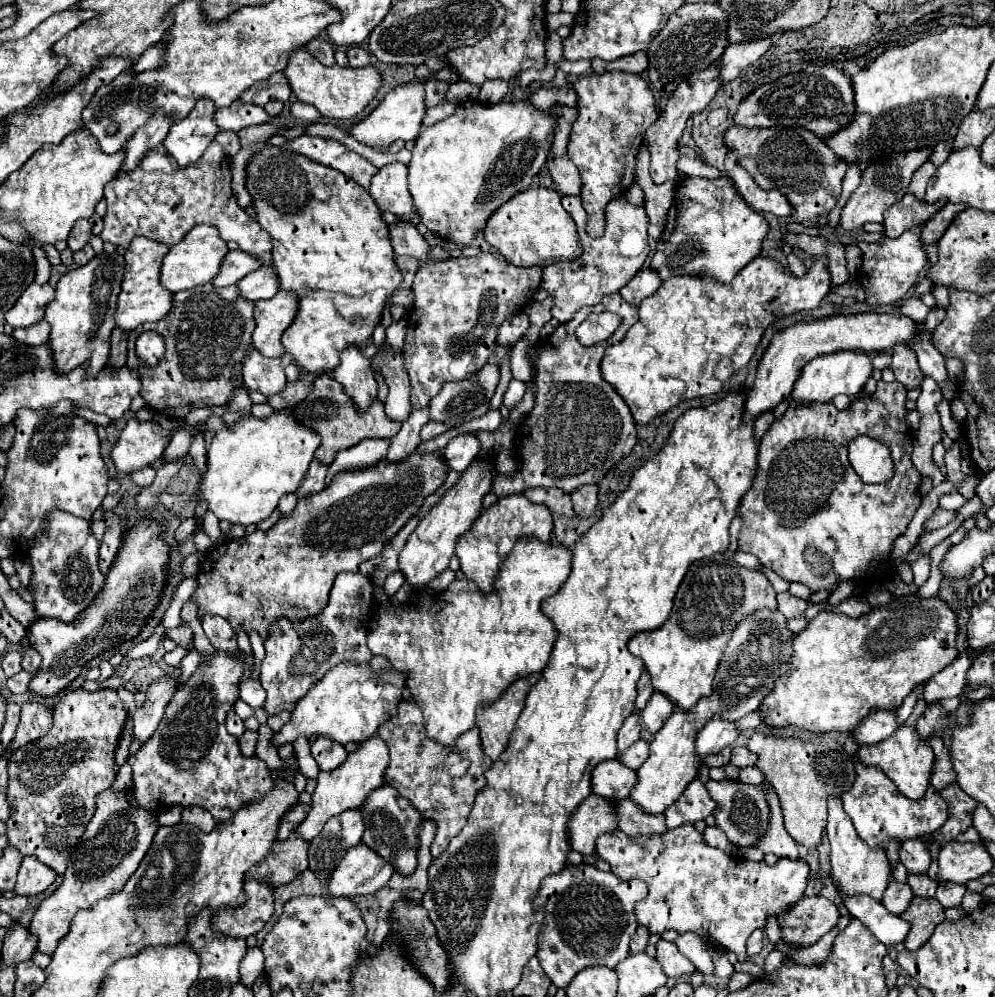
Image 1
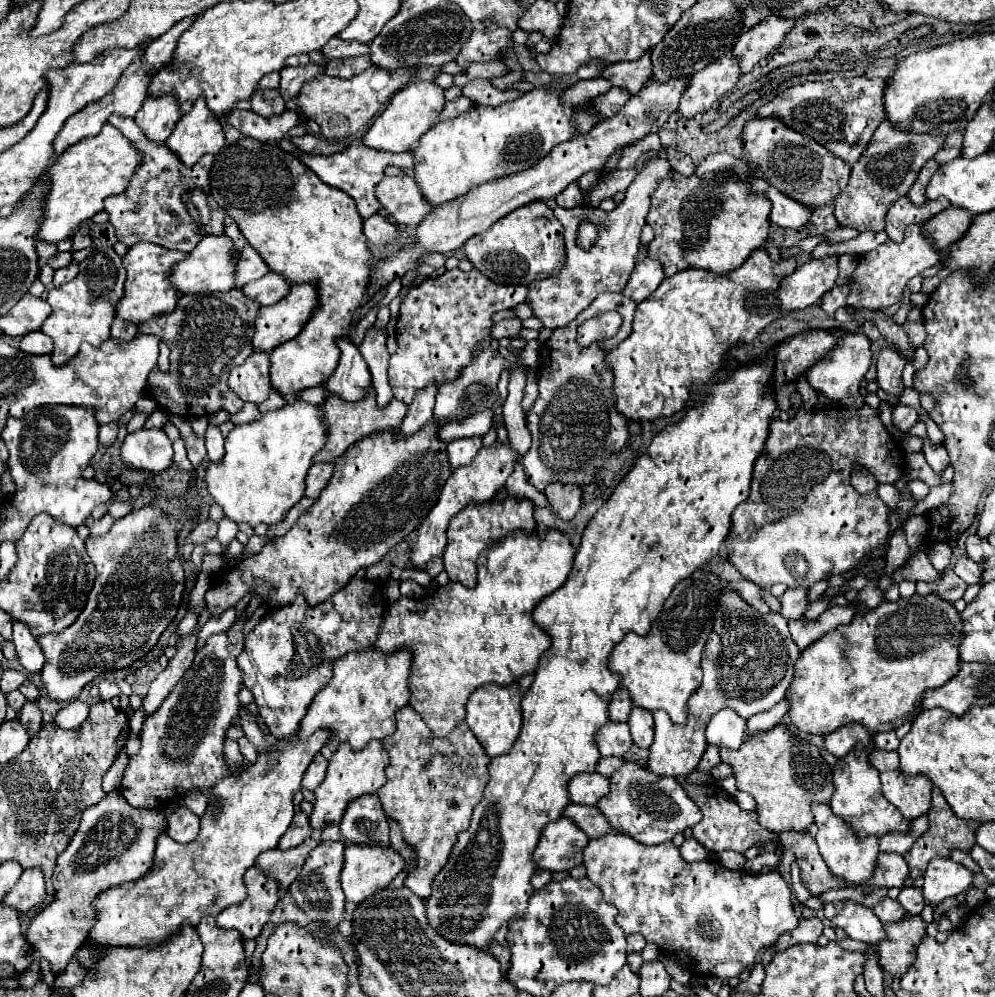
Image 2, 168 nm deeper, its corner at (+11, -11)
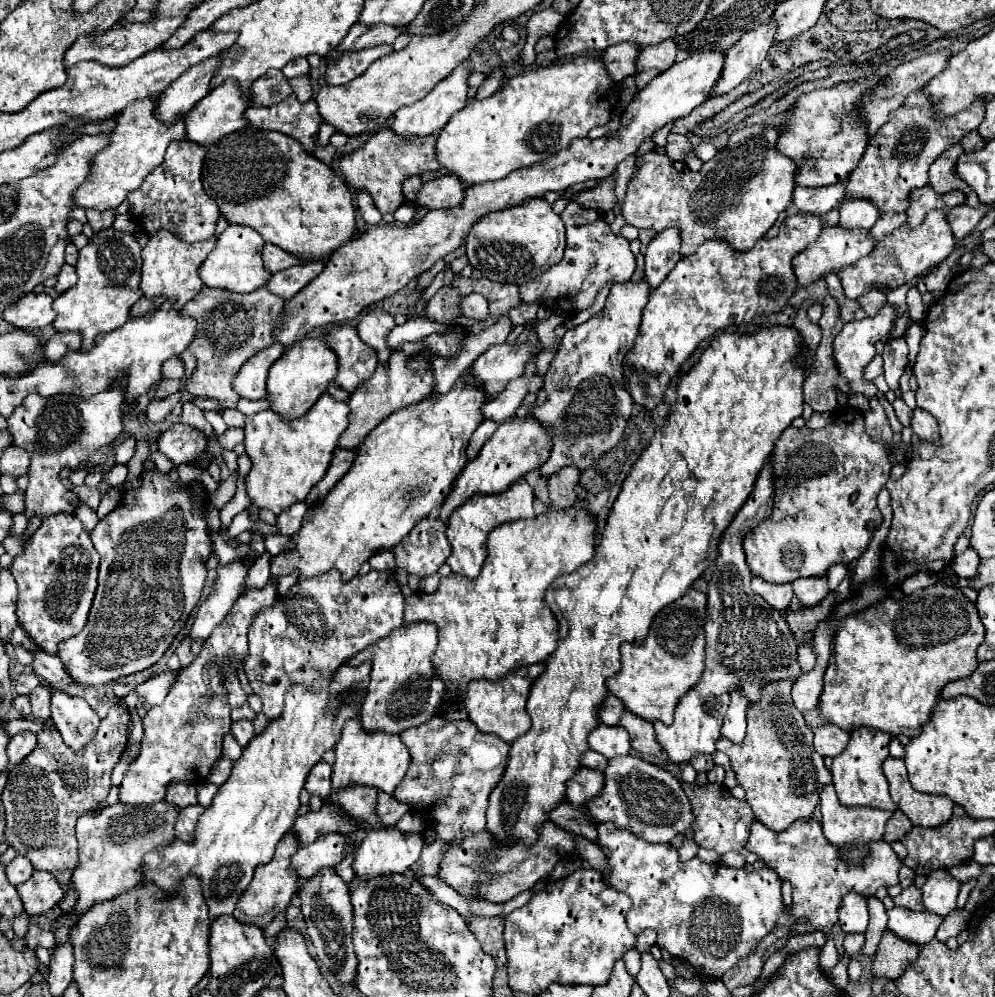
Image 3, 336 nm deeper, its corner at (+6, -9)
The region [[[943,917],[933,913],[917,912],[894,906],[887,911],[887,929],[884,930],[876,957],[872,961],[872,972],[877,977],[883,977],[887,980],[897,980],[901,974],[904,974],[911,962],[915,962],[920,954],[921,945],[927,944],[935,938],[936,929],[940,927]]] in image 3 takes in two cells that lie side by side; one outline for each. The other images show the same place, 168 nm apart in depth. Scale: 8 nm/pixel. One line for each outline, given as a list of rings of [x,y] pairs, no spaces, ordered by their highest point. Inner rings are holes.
[[[894,906],[887,911],[887,929],[899,938],[923,945],[935,938],[936,929],[940,927],[943,917],[933,913],[917,912]]]
[[[884,930],[876,957],[872,961],[872,972],[877,977],[897,980],[904,974],[911,962],[915,962],[920,954],[921,945],[899,938],[892,930]]]

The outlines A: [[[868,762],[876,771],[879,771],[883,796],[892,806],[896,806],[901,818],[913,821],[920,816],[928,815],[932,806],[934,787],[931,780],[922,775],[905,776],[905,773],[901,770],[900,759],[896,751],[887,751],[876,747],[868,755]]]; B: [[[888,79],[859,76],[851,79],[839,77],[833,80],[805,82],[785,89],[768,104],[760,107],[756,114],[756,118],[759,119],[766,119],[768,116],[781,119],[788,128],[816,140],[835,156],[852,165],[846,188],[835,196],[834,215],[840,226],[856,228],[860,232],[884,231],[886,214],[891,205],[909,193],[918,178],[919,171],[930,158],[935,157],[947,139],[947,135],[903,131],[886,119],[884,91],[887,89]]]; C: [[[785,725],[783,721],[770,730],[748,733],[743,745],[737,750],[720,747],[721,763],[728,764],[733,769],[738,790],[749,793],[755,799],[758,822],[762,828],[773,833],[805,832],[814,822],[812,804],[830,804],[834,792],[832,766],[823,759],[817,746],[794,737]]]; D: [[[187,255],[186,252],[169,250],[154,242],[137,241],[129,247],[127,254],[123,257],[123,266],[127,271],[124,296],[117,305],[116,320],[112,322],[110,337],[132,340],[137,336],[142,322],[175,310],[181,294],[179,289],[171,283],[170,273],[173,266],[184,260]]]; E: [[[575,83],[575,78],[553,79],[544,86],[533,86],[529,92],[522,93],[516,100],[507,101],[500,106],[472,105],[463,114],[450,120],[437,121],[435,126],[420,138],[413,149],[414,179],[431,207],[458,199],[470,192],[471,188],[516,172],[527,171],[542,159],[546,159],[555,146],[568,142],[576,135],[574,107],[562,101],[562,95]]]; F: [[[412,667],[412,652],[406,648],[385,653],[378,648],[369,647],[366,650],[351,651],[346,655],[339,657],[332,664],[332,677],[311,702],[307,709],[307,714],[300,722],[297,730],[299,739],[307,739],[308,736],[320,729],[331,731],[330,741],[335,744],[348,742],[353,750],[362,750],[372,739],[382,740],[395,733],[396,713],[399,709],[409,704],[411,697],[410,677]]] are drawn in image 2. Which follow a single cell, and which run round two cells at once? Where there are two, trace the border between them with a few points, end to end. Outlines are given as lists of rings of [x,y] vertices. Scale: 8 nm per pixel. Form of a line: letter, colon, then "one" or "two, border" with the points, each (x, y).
A: one
B: two, border (885, 118), (872, 133), (854, 165)
C: one
D: two, border (116, 319), (121, 318), (124, 321), (136, 322), (139, 325)
E: one
F: one

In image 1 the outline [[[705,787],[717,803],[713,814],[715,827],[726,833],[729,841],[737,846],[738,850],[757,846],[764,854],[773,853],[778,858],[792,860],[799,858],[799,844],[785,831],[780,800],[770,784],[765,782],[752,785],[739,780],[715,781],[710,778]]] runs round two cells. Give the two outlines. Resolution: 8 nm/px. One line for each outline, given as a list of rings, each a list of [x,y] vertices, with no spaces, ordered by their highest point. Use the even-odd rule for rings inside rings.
[[[710,778],[705,787],[717,806],[714,810],[715,827],[726,833],[729,841],[738,850],[746,847],[754,847],[769,832],[771,807],[767,801],[767,792],[771,790],[770,784],[760,783],[752,785],[742,783],[739,780],[724,779],[715,781]]]
[[[772,789],[769,790],[767,801],[771,807],[769,832],[758,842],[757,848],[762,850],[764,854],[773,853],[778,858],[798,859],[799,844],[785,831],[778,794]]]

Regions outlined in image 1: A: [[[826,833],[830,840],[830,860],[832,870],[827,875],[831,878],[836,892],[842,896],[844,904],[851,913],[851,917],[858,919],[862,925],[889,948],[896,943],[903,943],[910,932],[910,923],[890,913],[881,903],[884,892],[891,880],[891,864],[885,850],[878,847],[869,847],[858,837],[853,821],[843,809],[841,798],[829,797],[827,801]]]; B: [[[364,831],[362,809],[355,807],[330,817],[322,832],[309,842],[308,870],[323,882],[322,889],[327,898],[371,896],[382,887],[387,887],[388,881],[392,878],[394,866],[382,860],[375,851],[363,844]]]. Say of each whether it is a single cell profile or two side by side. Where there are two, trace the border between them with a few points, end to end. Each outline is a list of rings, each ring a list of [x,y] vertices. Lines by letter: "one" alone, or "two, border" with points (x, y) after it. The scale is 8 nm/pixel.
A: two, border (842, 896), (863, 893), (880, 900)
B: two, border (362, 843), (360, 842), (352, 846), (323, 882)

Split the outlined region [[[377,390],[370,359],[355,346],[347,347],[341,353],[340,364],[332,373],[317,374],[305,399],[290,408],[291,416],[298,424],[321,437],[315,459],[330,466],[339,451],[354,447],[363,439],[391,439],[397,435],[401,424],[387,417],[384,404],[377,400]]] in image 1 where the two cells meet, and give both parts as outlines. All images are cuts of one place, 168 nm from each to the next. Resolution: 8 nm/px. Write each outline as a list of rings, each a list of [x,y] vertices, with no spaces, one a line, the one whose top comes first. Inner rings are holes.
[[[355,346],[347,347],[347,349],[341,353],[340,364],[332,371],[332,376],[333,379],[342,386],[344,394],[352,400],[358,412],[367,411],[370,405],[377,400],[378,384],[374,378],[370,359],[363,355],[361,348]]]
[[[328,372],[317,374],[305,399],[291,406],[290,412],[298,424],[315,431],[321,437],[314,458],[329,466],[339,451],[354,447],[363,439],[391,439],[394,435],[397,435],[401,428],[400,423],[387,417],[384,404],[379,400],[375,400],[367,411],[358,412],[352,400],[344,394],[342,386],[333,379],[332,373]]]

